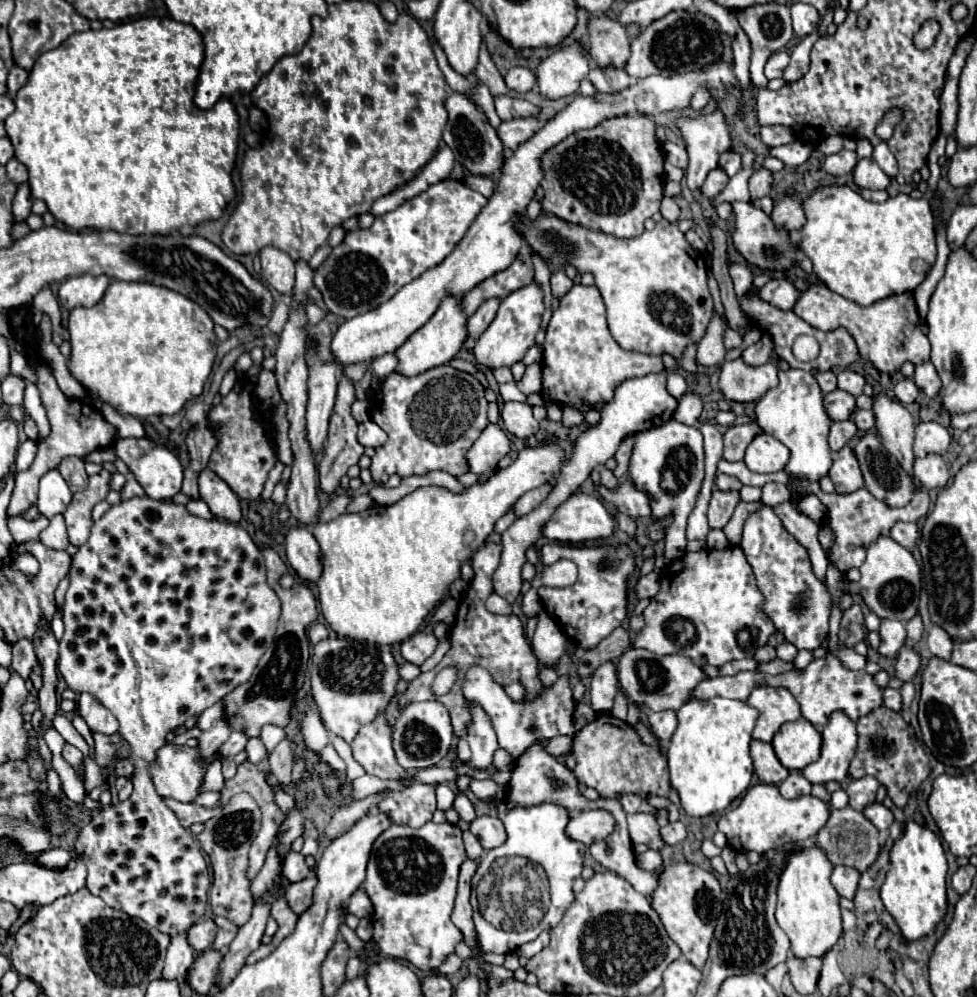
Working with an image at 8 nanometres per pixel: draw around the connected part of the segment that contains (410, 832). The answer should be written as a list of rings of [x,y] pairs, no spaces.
[[[429,820],[421,828],[411,828],[405,824],[391,822],[391,826],[383,834],[379,834],[379,838],[373,842],[371,848],[367,878],[363,882],[363,888],[375,906],[371,918],[373,940],[381,954],[391,958],[403,958],[423,972],[435,972],[445,962],[445,958],[455,952],[455,946],[463,940],[463,934],[451,922],[451,912],[457,890],[459,866],[465,858],[467,854],[461,840],[461,828],[449,822],[435,824]]]

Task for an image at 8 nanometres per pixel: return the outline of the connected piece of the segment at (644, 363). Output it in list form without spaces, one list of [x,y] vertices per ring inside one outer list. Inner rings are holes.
[[[573,286],[561,298],[547,328],[543,354],[543,396],[547,402],[577,406],[583,414],[597,402],[609,402],[613,390],[627,378],[663,372],[659,356],[633,354],[617,346],[607,330],[605,304],[595,286]]]

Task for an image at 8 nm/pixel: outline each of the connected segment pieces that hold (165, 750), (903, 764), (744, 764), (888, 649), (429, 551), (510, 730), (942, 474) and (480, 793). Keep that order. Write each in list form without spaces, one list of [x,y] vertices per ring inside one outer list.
[[[165,744],[157,750],[155,762],[149,766],[149,776],[159,796],[193,802],[197,798],[197,786],[201,784],[205,766],[205,762],[199,762],[197,748]]]
[[[885,706],[859,718],[857,734],[859,734],[859,744],[857,744],[855,758],[851,760],[851,766],[849,766],[849,774],[853,778],[863,778],[865,774],[875,776],[887,788],[887,794],[891,796],[893,804],[903,808],[911,792],[915,792],[923,784],[923,780],[931,774],[929,758],[923,746],[911,736],[911,728],[901,718],[901,714]]]
[[[721,696],[709,702],[691,698],[677,710],[679,724],[671,738],[667,758],[671,786],[677,790],[681,806],[689,816],[703,818],[723,812],[739,794],[747,790],[753,776],[749,742],[757,716],[757,710],[745,702]]]
[[[881,620],[881,628],[879,628],[879,636],[881,636],[881,644],[877,648],[877,652],[881,656],[887,658],[895,658],[895,654],[901,650],[901,646],[905,644],[905,626],[903,622],[897,620]]]
[[[543,444],[543,446],[537,446],[537,448],[523,448],[523,450],[519,452],[519,458],[517,458],[511,466],[507,466],[507,468],[503,468],[503,470],[497,470],[497,472],[493,474],[493,478],[489,478],[489,482],[485,482],[485,484],[475,484],[475,486],[467,488],[463,494],[453,494],[453,492],[449,492],[449,490],[445,490],[445,488],[435,488],[435,486],[433,486],[433,488],[419,488],[419,490],[407,494],[405,498],[401,498],[399,502],[395,502],[395,504],[391,504],[391,506],[373,506],[373,508],[369,508],[369,510],[365,510],[365,512],[341,514],[339,518],[335,518],[333,522],[327,522],[327,524],[317,522],[317,524],[313,526],[313,536],[315,536],[315,540],[319,542],[321,554],[323,554],[323,572],[321,572],[319,580],[317,580],[317,586],[319,586],[321,612],[323,612],[325,620],[327,620],[327,624],[329,624],[329,626],[333,628],[333,632],[337,632],[339,636],[345,636],[345,638],[351,638],[351,640],[375,642],[375,644],[395,644],[395,642],[403,642],[405,638],[413,636],[413,634],[423,626],[423,622],[427,620],[427,616],[431,614],[431,610],[441,602],[441,598],[445,598],[445,594],[447,594],[447,590],[449,590],[449,584],[459,578],[459,574],[461,574],[461,572],[459,572],[461,564],[463,564],[463,562],[469,562],[471,554],[473,554],[479,546],[485,544],[487,536],[489,536],[489,534],[493,532],[493,528],[495,528],[495,522],[497,522],[525,492],[529,492],[529,490],[533,490],[533,488],[537,488],[537,486],[541,486],[541,484],[545,484],[545,482],[553,482],[557,470],[561,470],[563,462],[565,462],[565,450],[563,450],[559,444]]]
[[[471,666],[467,676],[465,676],[463,694],[467,700],[475,702],[477,706],[481,706],[485,710],[485,714],[489,716],[489,720],[497,732],[499,746],[505,752],[509,752],[513,758],[519,758],[539,738],[549,740],[549,738],[559,736],[559,734],[573,736],[577,732],[573,726],[575,700],[573,700],[567,676],[561,676],[551,688],[545,688],[543,694],[535,702],[513,702],[505,694],[505,690],[501,686],[497,686],[493,682],[493,678],[489,678],[487,670],[481,670],[481,666]]]
[[[929,454],[925,458],[915,458],[913,476],[921,482],[923,488],[943,488],[949,480],[949,470],[941,456]]]
[[[469,776],[469,788],[477,798],[491,798],[497,796],[499,800],[503,800],[503,786],[495,784],[493,780],[477,780],[473,776]]]

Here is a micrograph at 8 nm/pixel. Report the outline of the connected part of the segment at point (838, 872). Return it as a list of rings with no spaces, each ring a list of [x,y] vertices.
[[[835,866],[833,874],[831,874],[831,884],[835,886],[835,890],[853,900],[855,892],[857,892],[857,882],[859,882],[859,872],[853,870],[853,868],[847,868],[847,866]]]

